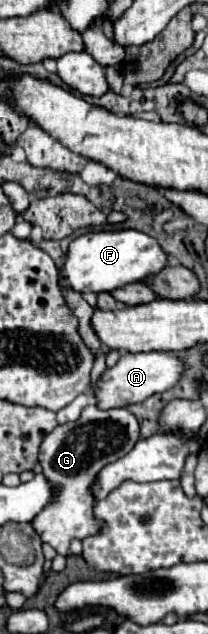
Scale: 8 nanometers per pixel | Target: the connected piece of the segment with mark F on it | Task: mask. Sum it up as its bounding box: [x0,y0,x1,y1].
[61,230,167,292]

